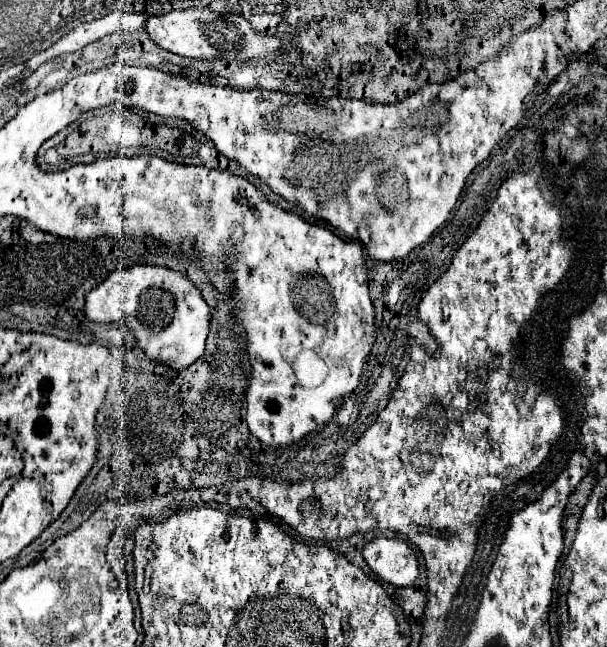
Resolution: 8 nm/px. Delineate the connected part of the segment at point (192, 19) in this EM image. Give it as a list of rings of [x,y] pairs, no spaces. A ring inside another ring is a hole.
[[[197,8],[173,10],[169,14],[151,16],[147,20],[145,30],[161,48],[185,58],[203,58],[203,60],[221,58],[227,62],[255,60],[255,58],[265,58],[283,46],[283,40],[279,36],[253,30],[249,20],[243,18],[241,14],[217,14],[211,10],[197,10]]]

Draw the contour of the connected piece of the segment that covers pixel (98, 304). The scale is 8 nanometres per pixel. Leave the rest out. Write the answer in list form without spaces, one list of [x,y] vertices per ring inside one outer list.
[[[135,264],[123,270],[113,272],[103,284],[99,284],[95,290],[87,294],[85,304],[87,318],[91,322],[121,322],[127,324],[135,338],[139,348],[145,350],[147,358],[153,362],[163,362],[171,368],[187,368],[205,352],[205,338],[209,334],[209,306],[203,300],[201,292],[193,286],[187,276],[181,272],[175,272],[171,268],[163,266],[149,266],[149,264]]]

